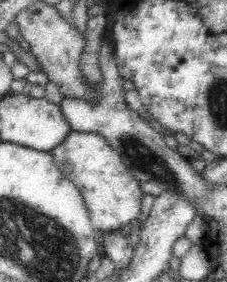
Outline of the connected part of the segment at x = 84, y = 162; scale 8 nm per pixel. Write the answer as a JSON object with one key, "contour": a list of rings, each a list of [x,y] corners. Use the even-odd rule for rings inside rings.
{"contour":[[[70,130],[50,152],[55,165],[73,182],[81,193],[92,225],[99,231],[121,229],[129,222],[136,223],[141,212],[140,183],[121,162],[121,158],[97,133]]]}

